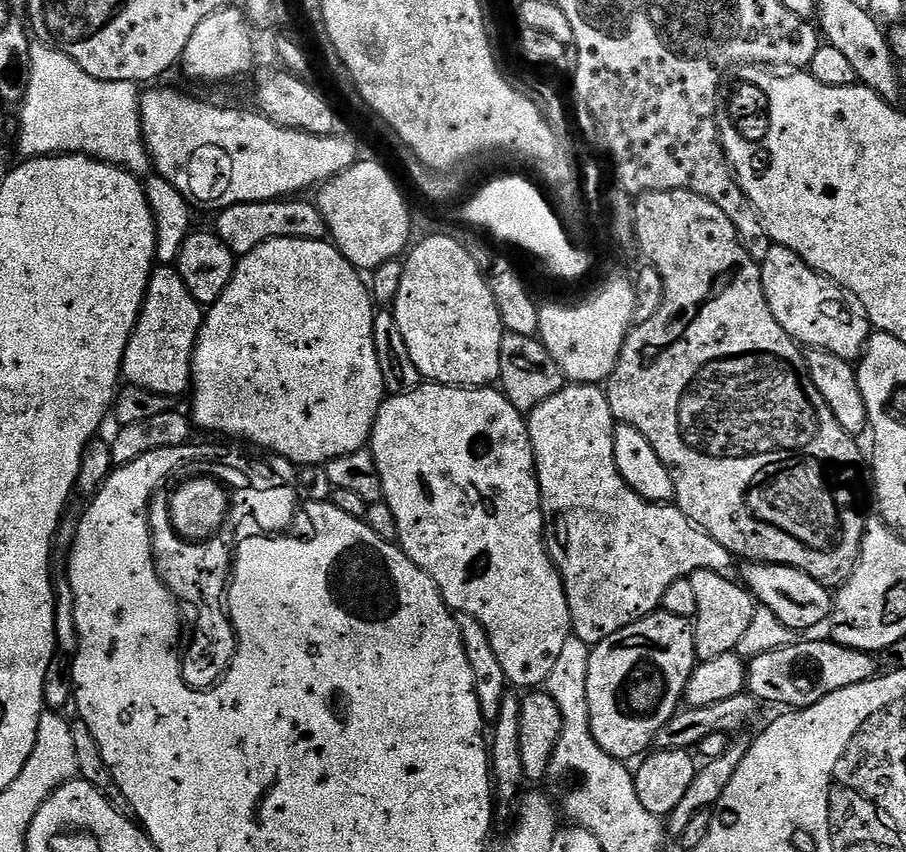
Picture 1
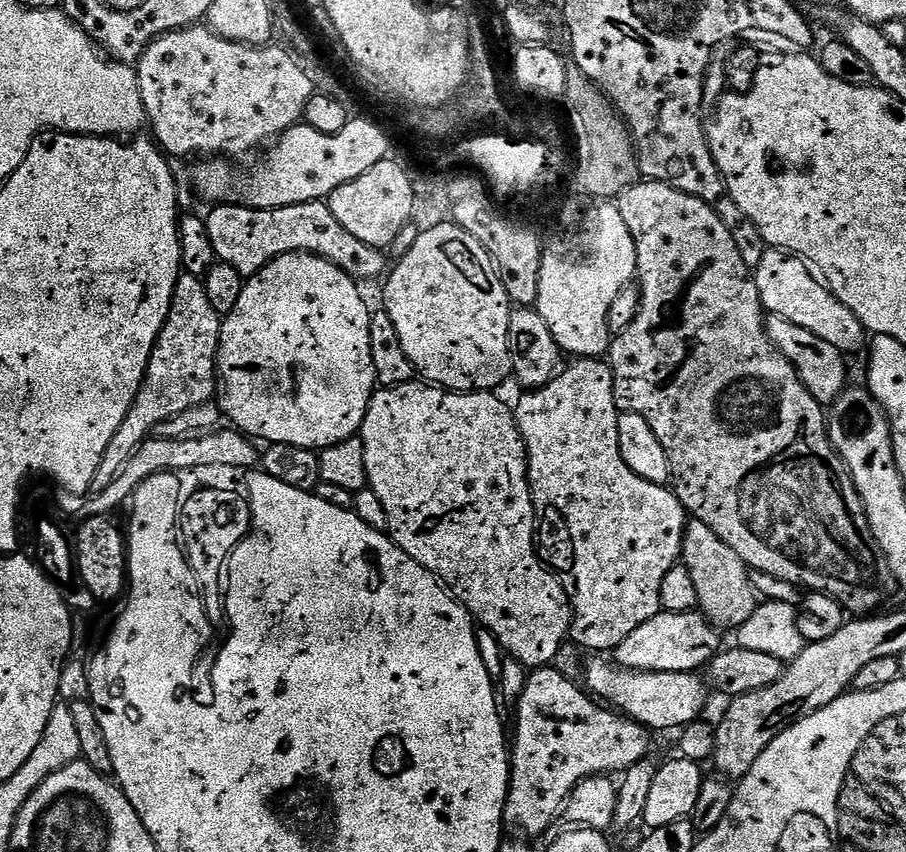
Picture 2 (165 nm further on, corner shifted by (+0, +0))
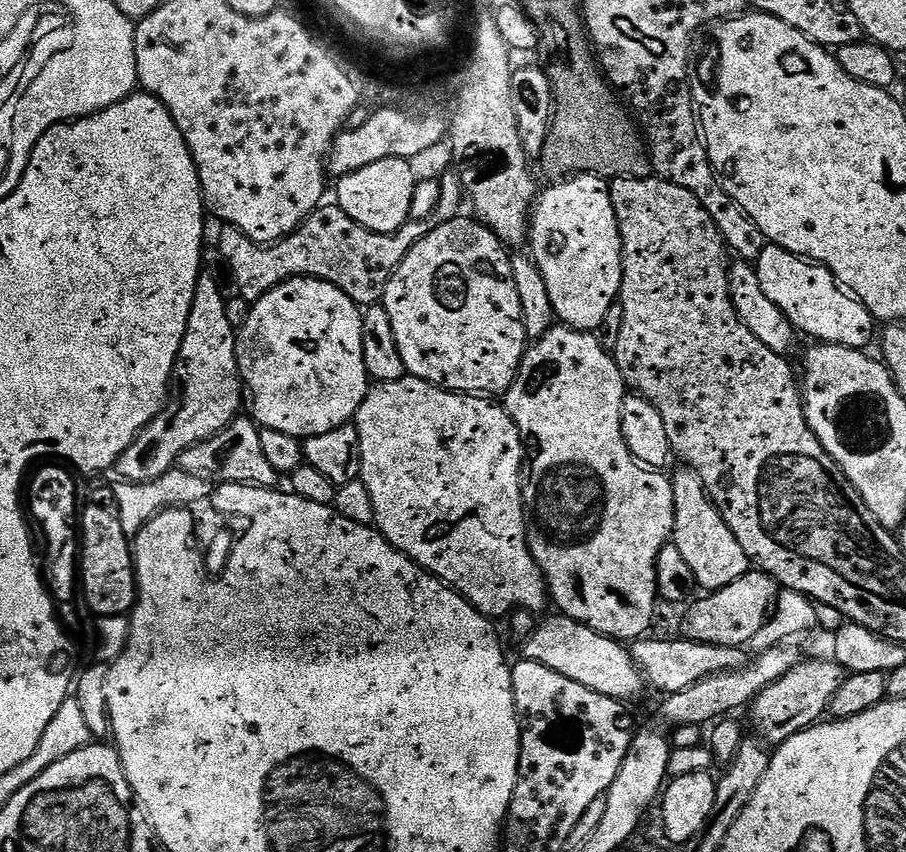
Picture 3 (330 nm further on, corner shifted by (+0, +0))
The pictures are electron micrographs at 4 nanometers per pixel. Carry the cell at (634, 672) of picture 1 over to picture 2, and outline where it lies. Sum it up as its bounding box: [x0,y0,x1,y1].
[614,610,721,672]

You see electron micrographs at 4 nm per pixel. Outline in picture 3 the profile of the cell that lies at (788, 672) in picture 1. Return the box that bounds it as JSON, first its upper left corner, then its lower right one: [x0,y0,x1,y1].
[630,638,750,696]

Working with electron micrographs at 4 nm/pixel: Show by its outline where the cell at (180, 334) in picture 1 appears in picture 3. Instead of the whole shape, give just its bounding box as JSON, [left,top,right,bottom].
[116,274,246,482]

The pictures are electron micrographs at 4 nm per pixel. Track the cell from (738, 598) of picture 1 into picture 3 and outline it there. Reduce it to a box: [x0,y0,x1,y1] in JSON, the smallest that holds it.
[671,466,750,592]

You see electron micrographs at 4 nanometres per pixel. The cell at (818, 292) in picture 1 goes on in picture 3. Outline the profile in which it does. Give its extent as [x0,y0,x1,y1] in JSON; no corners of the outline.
[754,243,878,349]

